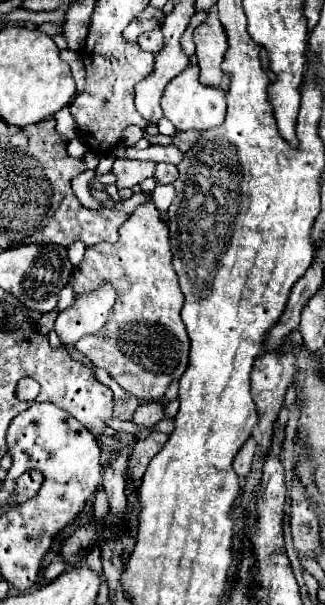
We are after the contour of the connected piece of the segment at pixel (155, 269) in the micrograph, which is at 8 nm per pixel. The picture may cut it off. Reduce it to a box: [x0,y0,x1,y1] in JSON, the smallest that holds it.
[69,194,189,400]

